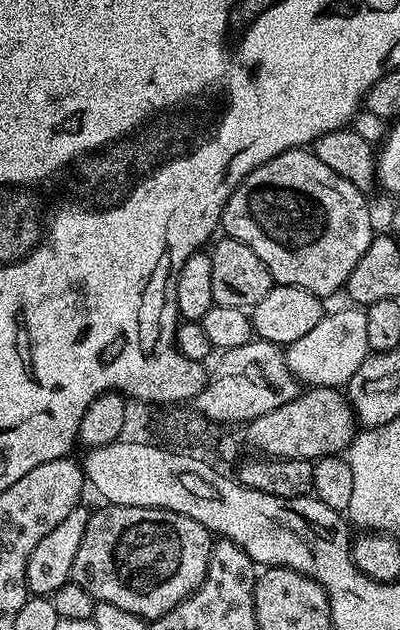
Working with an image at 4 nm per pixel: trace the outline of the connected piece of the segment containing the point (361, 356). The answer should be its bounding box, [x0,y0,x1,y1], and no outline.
[285,308,369,388]

